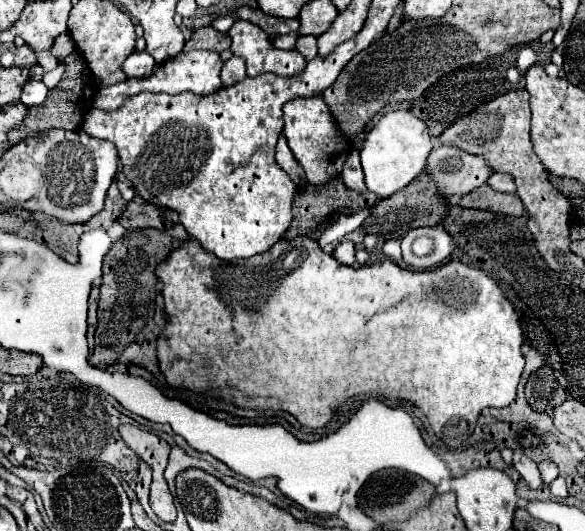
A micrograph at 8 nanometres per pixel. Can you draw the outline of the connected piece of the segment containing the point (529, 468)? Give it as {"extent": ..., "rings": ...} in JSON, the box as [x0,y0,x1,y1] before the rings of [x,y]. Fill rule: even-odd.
{"extent":[515,454,543,490],"rings":[[[515,454],[515,468],[517,468],[517,472],[521,474],[521,478],[533,488],[533,490],[537,490],[543,482],[541,482],[541,476],[539,476],[539,468],[537,468],[537,464],[531,460],[531,458],[527,458],[525,454]]]}

